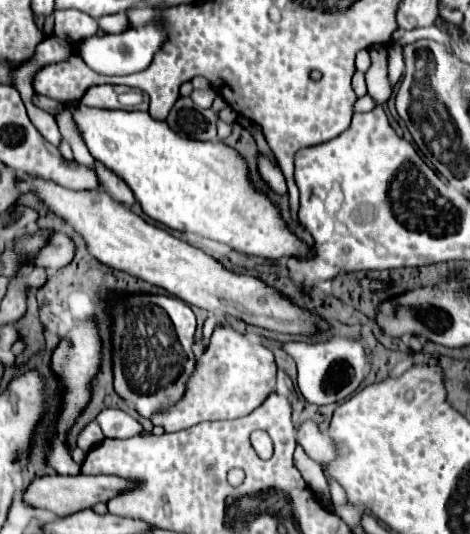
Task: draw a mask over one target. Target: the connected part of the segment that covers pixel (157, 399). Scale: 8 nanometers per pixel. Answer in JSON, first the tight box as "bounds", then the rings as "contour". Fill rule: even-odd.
{"bounds":[112,294,196,418],"contour":[[[134,294],[126,296],[112,306],[114,316],[114,388],[120,398],[124,398],[130,406],[134,406],[144,418],[150,418],[152,412],[162,410],[174,404],[184,394],[184,384],[194,370],[194,332],[196,332],[196,316],[192,308],[174,296],[158,296],[158,294]]]}

